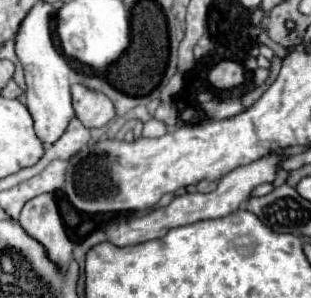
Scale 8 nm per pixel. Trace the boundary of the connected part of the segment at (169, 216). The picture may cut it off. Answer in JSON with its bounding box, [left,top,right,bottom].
[106,154,280,246]

